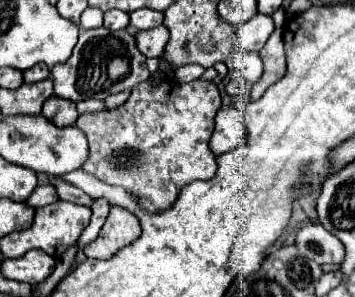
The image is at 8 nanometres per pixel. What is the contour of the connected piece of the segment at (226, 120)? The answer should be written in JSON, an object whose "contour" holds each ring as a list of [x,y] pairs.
{"contour":[[[222,106],[216,114],[216,128],[210,138],[212,152],[224,154],[232,148],[246,144],[246,128],[244,128],[244,116],[234,106]]]}

